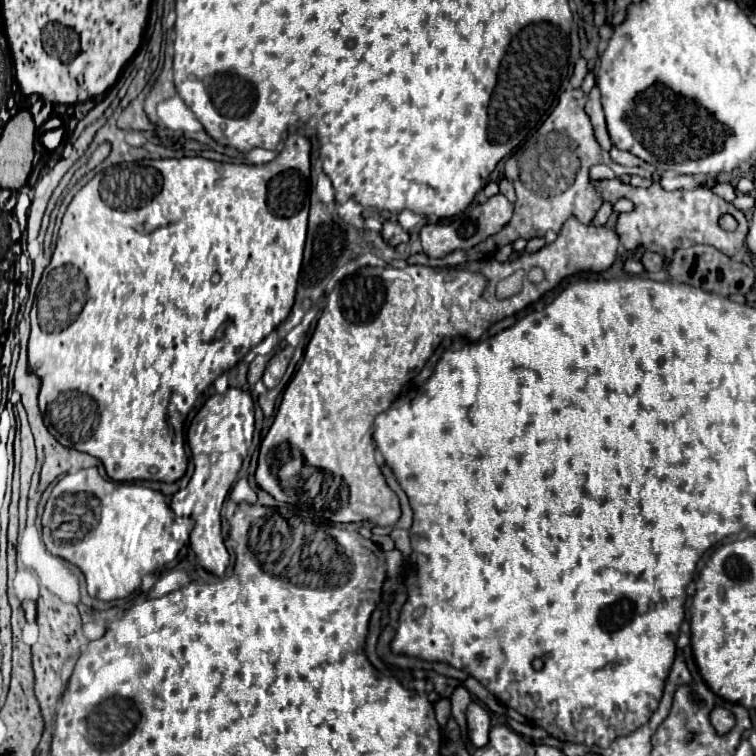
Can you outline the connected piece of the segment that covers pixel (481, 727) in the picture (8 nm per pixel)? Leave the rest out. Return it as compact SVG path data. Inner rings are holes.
M471 702L469 708L467 708L467 728L469 728L469 734L471 734L471 742L477 748L487 746L491 720L489 720L487 710L479 702Z

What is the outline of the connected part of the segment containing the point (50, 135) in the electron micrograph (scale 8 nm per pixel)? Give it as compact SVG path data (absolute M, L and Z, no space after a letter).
M61 126L56 130L50 130L45 132L41 137L40 141L46 149L54 151L63 142L65 126Z

